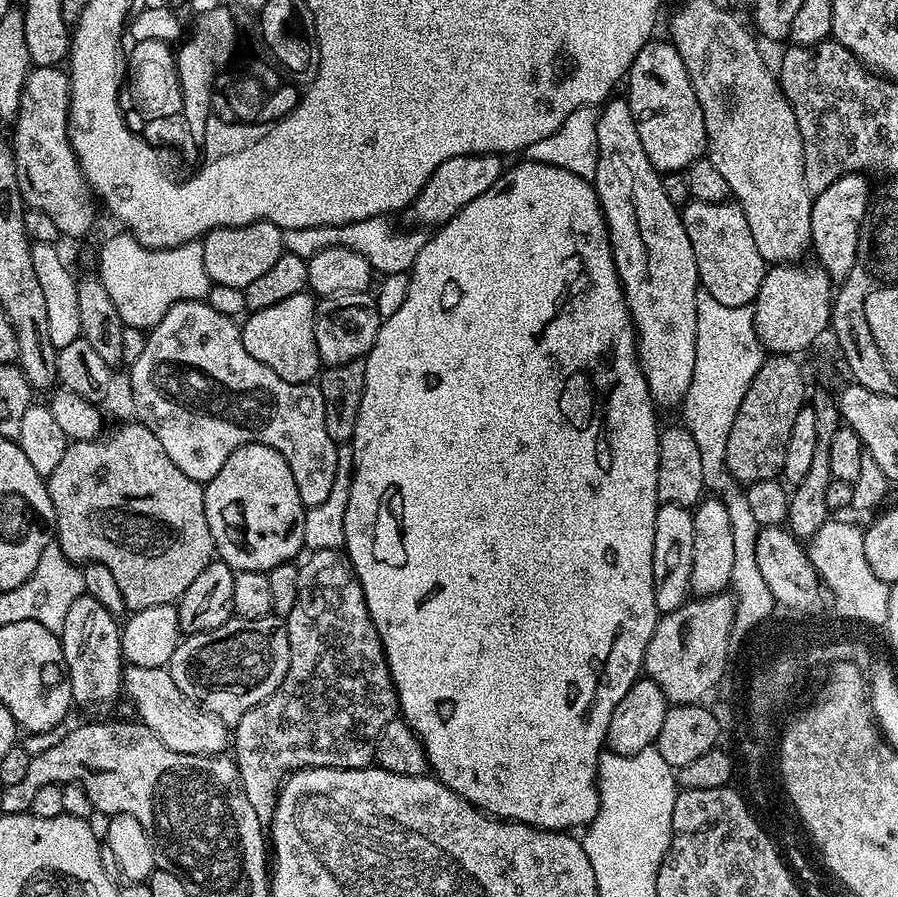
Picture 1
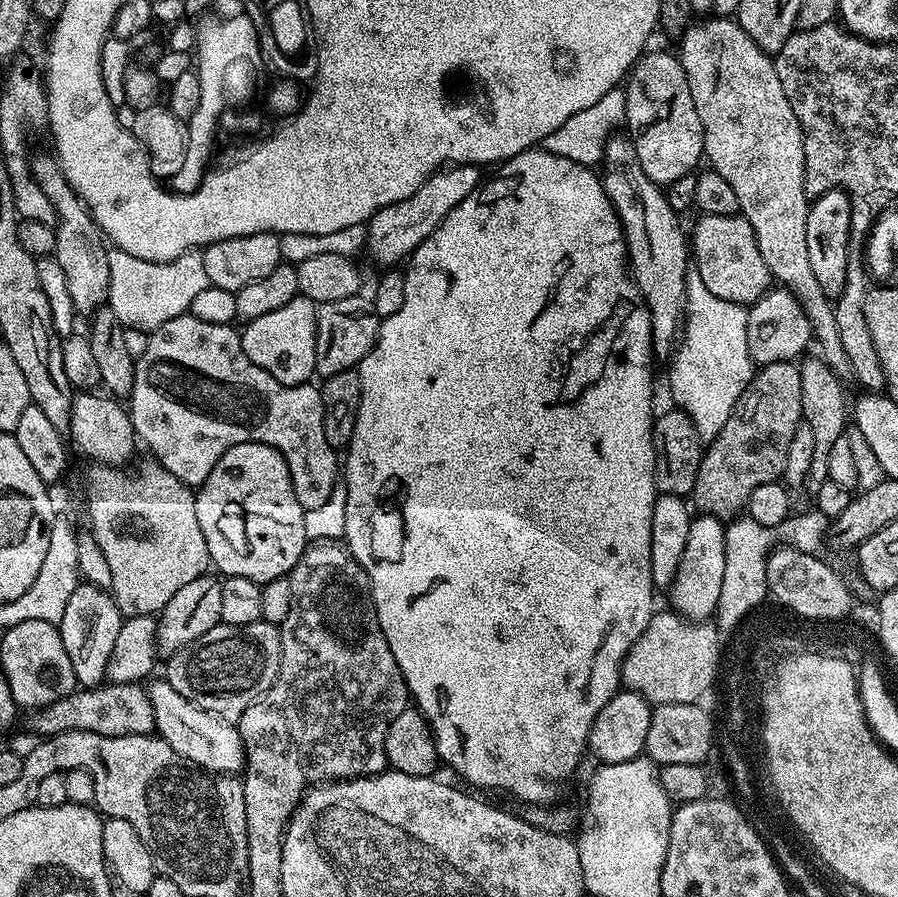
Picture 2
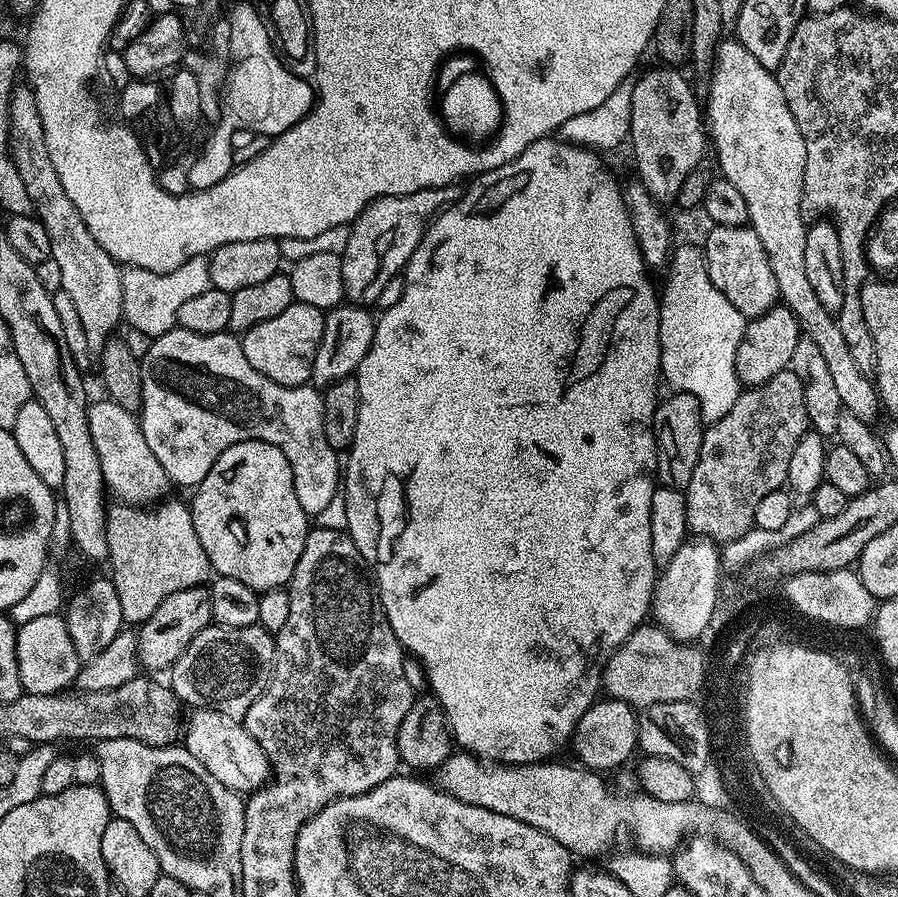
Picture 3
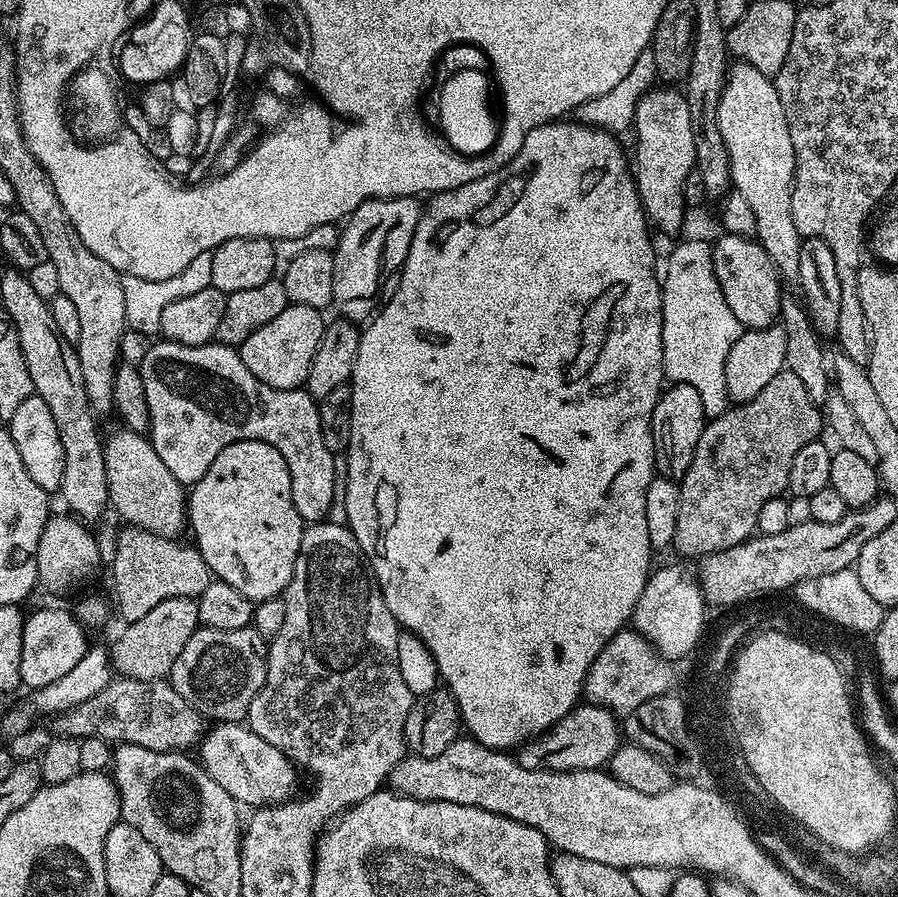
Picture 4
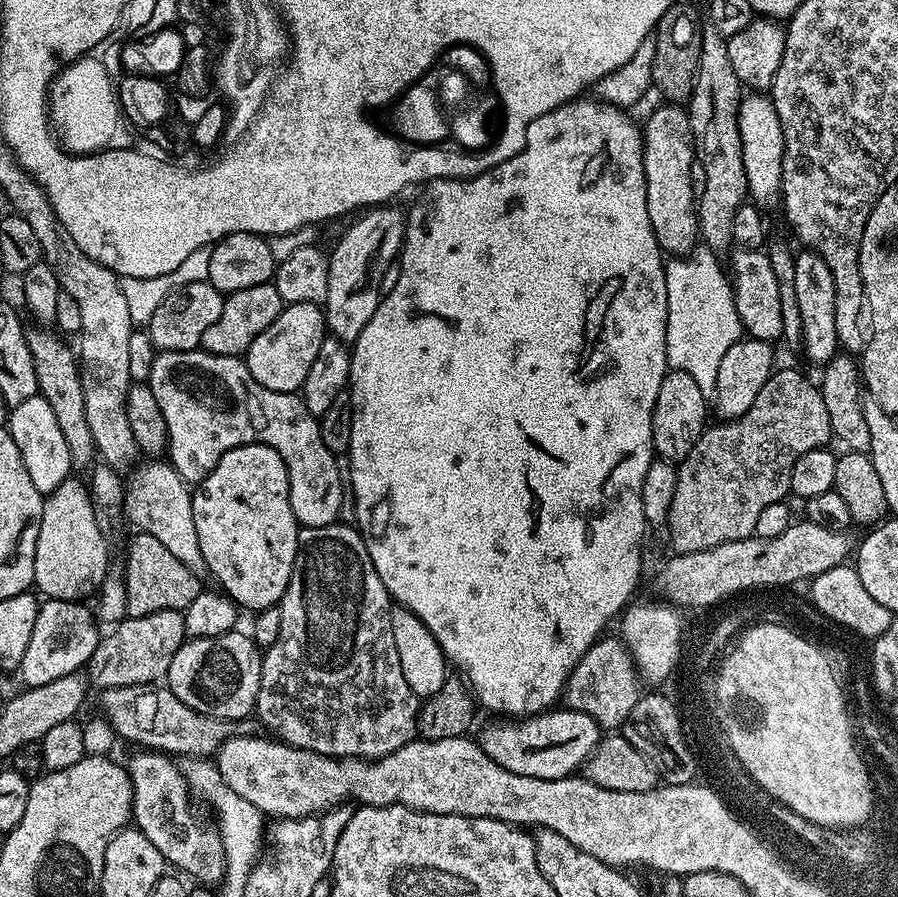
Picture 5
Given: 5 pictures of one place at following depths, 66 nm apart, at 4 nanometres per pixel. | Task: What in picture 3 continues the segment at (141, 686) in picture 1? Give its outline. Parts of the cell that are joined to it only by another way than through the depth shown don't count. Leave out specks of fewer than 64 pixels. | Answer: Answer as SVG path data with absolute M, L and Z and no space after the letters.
M198 708L191 714L193 716L189 720L187 717L182 728L183 747L188 748L190 754L194 754L194 758L198 758L198 762L202 762L202 766L206 766L206 770L210 770L210 774L214 774L214 778L218 778L218 782L222 782L222 786L241 794L251 794L268 783L272 776L272 768L268 765L268 756L262 750L262 746L258 746L258 742L254 742L254 738L250 738L250 734L244 729L243 723L232 720L226 714L215 712L209 708Z

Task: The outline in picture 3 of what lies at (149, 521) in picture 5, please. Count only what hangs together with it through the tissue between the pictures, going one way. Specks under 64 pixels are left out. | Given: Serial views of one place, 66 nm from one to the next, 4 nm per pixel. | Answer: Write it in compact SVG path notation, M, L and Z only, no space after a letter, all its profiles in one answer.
M107 398L93 399L88 405L88 426L90 438L94 440L94 450L98 450L98 462L102 462L102 478L105 489L116 495L119 503L129 506L152 506L163 501L169 495L170 481L166 470L162 470L162 462L154 458L150 445L140 429L139 419L133 413L127 412L118 402Z

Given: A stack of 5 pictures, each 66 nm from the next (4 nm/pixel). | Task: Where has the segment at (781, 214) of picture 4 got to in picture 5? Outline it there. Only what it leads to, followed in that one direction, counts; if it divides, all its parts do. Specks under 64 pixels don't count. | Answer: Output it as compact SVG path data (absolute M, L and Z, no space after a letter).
M748 94L741 99L738 126L742 142L742 162L746 170L748 196L751 203L761 210L768 210L771 204L779 205L780 183L784 169L784 135L778 114L771 99L764 94Z

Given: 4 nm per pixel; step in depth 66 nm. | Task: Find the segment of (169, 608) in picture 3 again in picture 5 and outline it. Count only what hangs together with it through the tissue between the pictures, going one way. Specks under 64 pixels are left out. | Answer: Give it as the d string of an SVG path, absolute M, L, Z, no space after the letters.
M158 610L145 616L128 616L116 624L109 634L101 635L94 654L86 665L86 676L97 689L121 688L122 686L138 686L139 684L156 684L163 681L170 670L170 662L174 662L174 654L184 645L186 633L184 630L183 611Z

